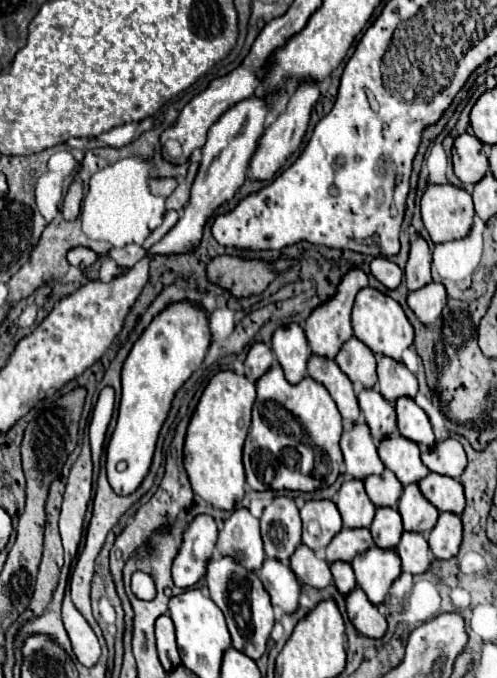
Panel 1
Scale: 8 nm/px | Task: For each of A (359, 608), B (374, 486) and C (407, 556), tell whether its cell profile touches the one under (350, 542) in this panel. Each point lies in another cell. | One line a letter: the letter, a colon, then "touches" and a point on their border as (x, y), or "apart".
A: apart
B: apart
C: apart

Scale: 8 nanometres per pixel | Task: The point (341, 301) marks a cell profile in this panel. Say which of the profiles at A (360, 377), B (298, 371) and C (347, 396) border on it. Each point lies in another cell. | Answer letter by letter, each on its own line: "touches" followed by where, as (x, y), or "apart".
A: touches (342, 345)
B: touches (306, 339)
C: touches (322, 355)

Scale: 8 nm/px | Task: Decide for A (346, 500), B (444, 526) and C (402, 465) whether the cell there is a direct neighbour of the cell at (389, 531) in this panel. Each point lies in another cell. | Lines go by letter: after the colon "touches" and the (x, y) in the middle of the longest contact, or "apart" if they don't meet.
A: touches (373, 517)
B: apart
C: apart

